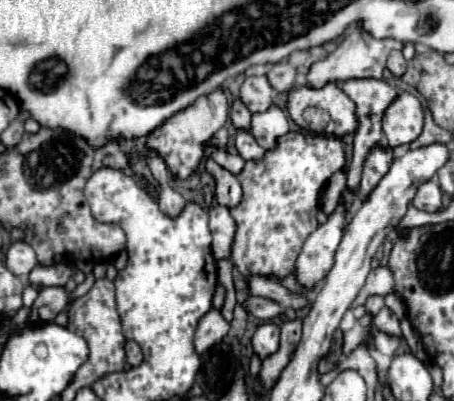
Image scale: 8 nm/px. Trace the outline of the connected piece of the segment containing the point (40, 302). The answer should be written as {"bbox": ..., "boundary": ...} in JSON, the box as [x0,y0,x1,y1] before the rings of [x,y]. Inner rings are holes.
{"bbox":[30,287,68,323],"boundary":[[[42,287],[40,293],[38,293],[38,299],[32,305],[32,317],[30,317],[30,321],[32,323],[38,321],[38,311],[34,311],[34,309],[46,307],[46,309],[50,309],[56,315],[66,305],[68,305],[68,291],[64,287]]]}

